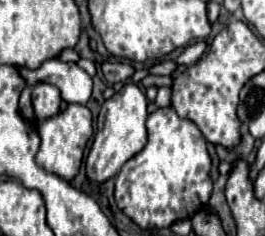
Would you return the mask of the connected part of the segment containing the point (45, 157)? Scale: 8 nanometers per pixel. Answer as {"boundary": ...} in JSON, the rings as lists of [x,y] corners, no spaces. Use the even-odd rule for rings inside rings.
{"boundary":[[[67,105],[67,109],[61,111],[59,115],[39,123],[39,137],[41,137],[41,149],[37,153],[39,167],[43,167],[47,173],[53,173],[65,181],[71,181],[81,169],[83,153],[91,135],[93,135],[91,111],[83,105]]]}

